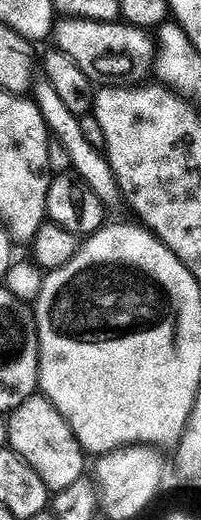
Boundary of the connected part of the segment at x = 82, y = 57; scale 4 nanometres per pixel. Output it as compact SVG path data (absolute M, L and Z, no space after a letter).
M62 18L57 21L52 33L57 51L68 54L95 85L110 85L119 88L142 86L156 68L156 40L147 29L133 28L125 22L101 20L76 20Z

